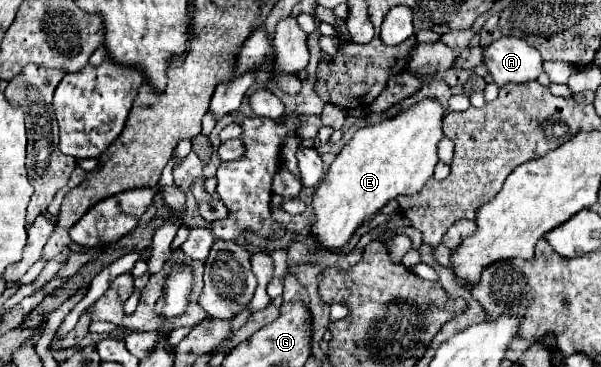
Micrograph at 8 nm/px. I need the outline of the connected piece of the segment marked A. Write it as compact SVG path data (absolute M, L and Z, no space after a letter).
M504 36L486 46L484 62L498 86L526 84L544 72L540 52L514 36Z

